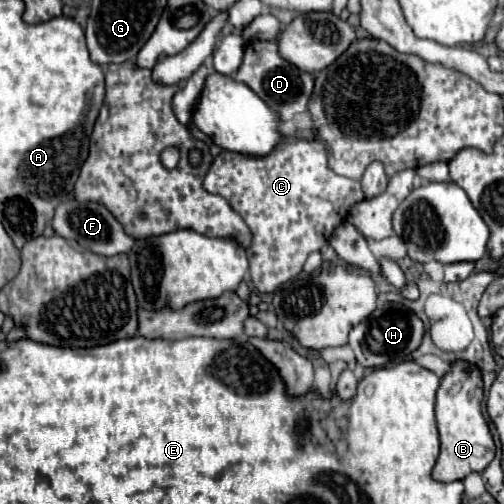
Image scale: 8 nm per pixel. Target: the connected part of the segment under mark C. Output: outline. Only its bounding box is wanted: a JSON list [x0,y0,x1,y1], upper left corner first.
[203,141,363,293]

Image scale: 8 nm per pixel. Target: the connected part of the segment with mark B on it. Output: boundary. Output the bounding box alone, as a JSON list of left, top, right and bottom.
[433,359,495,483]

